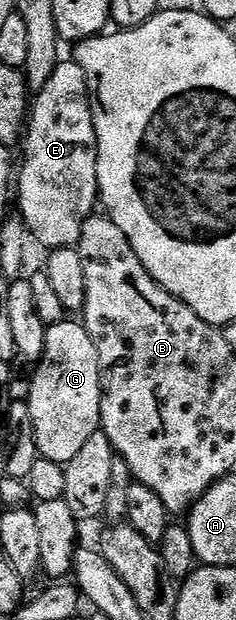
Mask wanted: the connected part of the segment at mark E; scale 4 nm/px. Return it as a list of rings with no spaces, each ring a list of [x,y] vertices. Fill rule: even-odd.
[[[74,59],[61,60],[57,65],[54,75],[50,75],[50,79],[46,79],[46,87],[42,87],[42,91],[35,94],[34,100],[30,105],[30,120],[26,126],[26,136],[22,141],[22,150],[24,149],[24,166],[18,169],[18,210],[19,216],[22,218],[33,242],[36,241],[40,245],[45,245],[45,250],[54,249],[71,249],[79,246],[80,232],[86,223],[86,219],[93,216],[94,210],[98,205],[98,163],[96,162],[96,128],[94,127],[94,119],[92,118],[92,104],[88,101],[88,88],[86,87],[86,75],[82,71],[82,67]]]

